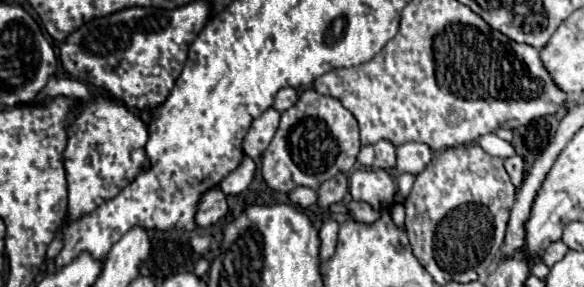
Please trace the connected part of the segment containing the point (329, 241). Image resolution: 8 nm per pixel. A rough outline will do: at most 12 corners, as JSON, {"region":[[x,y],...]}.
{"region":[[330,219],[320,229],[320,259],[332,257],[338,223]]}

